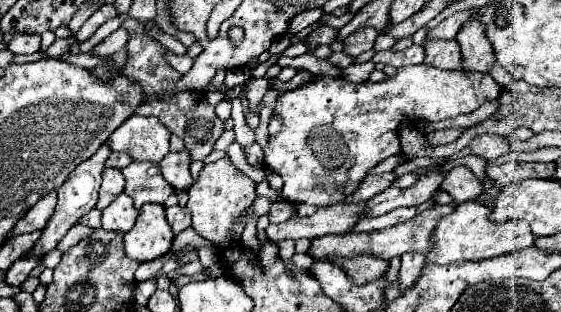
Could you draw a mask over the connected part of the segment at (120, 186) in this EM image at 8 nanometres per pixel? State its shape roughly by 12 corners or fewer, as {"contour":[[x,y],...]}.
{"contour":[[105,168],[97,210],[125,190],[121,170]]}

